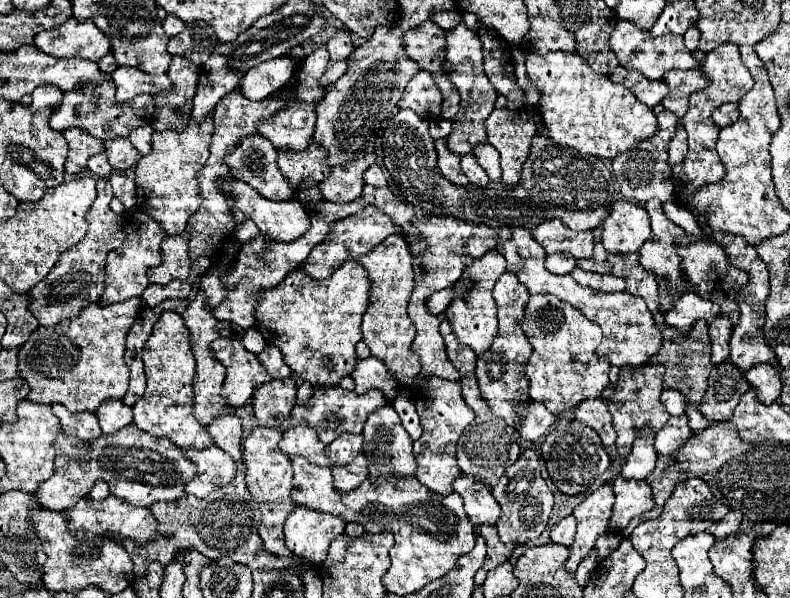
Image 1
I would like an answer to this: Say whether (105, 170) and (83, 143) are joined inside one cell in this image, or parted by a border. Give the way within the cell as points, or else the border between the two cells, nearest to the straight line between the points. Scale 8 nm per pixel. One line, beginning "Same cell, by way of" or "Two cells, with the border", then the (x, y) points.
Two cells, with the border (88, 169), (87, 162), (89, 161), (89, 158), (91, 158), (91, 156), (96, 156), (97, 154), (104, 153)

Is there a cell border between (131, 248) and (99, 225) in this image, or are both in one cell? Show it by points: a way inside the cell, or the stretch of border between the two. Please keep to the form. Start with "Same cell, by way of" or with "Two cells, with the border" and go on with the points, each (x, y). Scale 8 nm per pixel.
Two cells, with the border (100, 301), (101, 296), (105, 291), (105, 268), (107, 263), (107, 256), (111, 253), (111, 250), (116, 250), (125, 241), (126, 220)

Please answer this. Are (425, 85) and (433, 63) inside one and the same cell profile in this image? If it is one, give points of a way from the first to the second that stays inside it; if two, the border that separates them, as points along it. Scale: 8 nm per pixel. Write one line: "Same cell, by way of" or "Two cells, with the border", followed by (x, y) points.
Two cells, with the border (420, 70), (426, 70), (426, 73), (431, 73), (438, 89), (441, 91), (444, 100), (442, 103), (442, 118)

